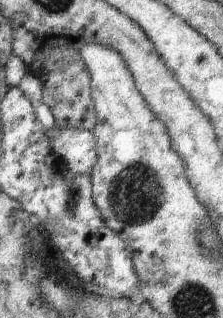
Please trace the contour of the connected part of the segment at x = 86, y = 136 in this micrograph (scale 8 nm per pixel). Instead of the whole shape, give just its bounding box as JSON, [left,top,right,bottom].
[45,125,97,176]

